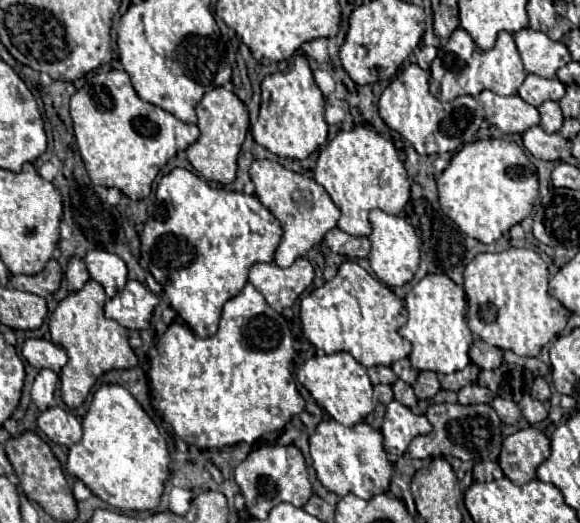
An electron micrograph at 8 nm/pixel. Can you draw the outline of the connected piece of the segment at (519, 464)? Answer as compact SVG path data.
M527 427L503 439L499 465L507 479L515 485L525 485L537 477L537 467L549 453L551 445L547 435L535 427Z

